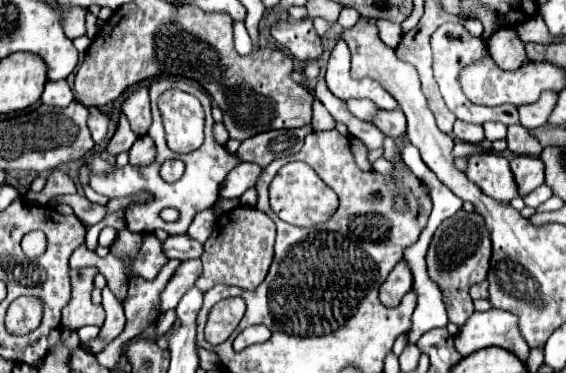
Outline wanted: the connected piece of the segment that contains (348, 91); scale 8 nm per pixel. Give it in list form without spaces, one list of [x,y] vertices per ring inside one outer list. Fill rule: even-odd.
[[[338,41],[334,47],[330,59],[328,59],[328,71],[326,71],[326,83],[328,89],[338,99],[372,99],[382,109],[396,109],[398,103],[394,103],[394,97],[374,79],[352,79],[350,77],[350,51],[344,41]]]

